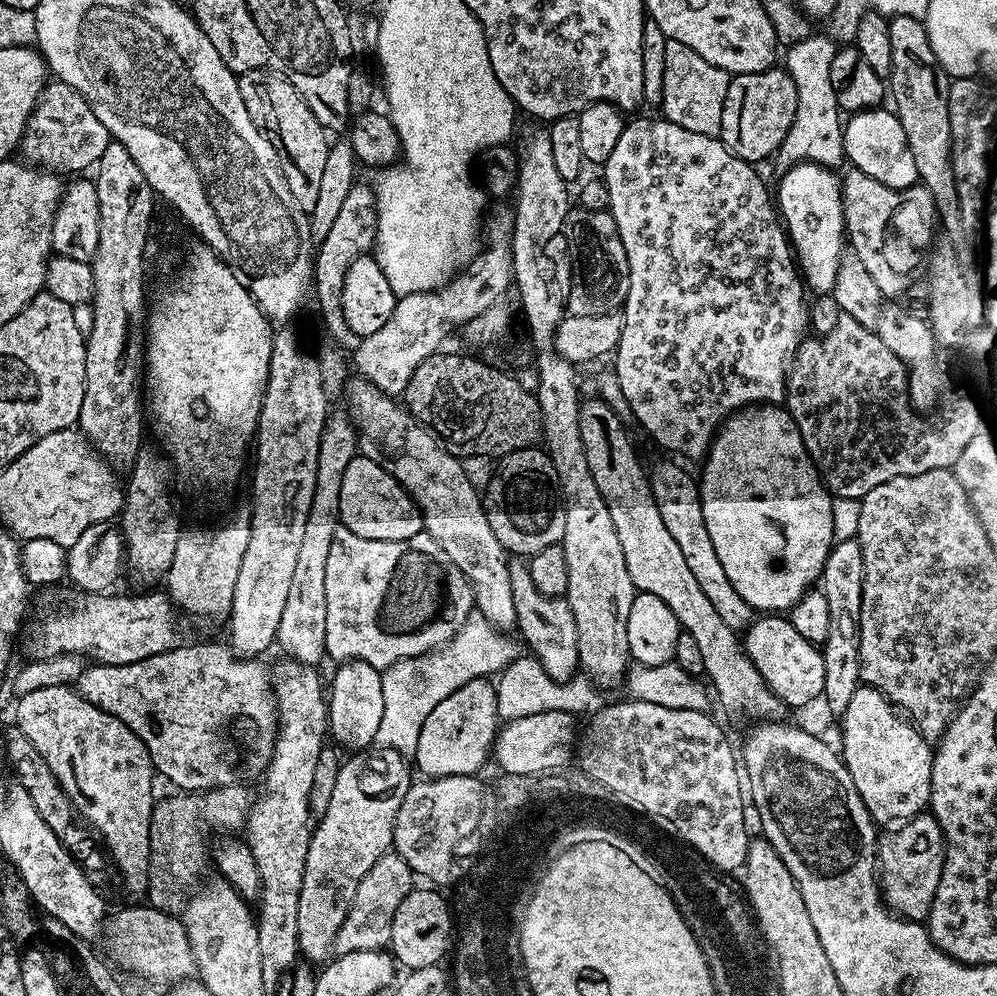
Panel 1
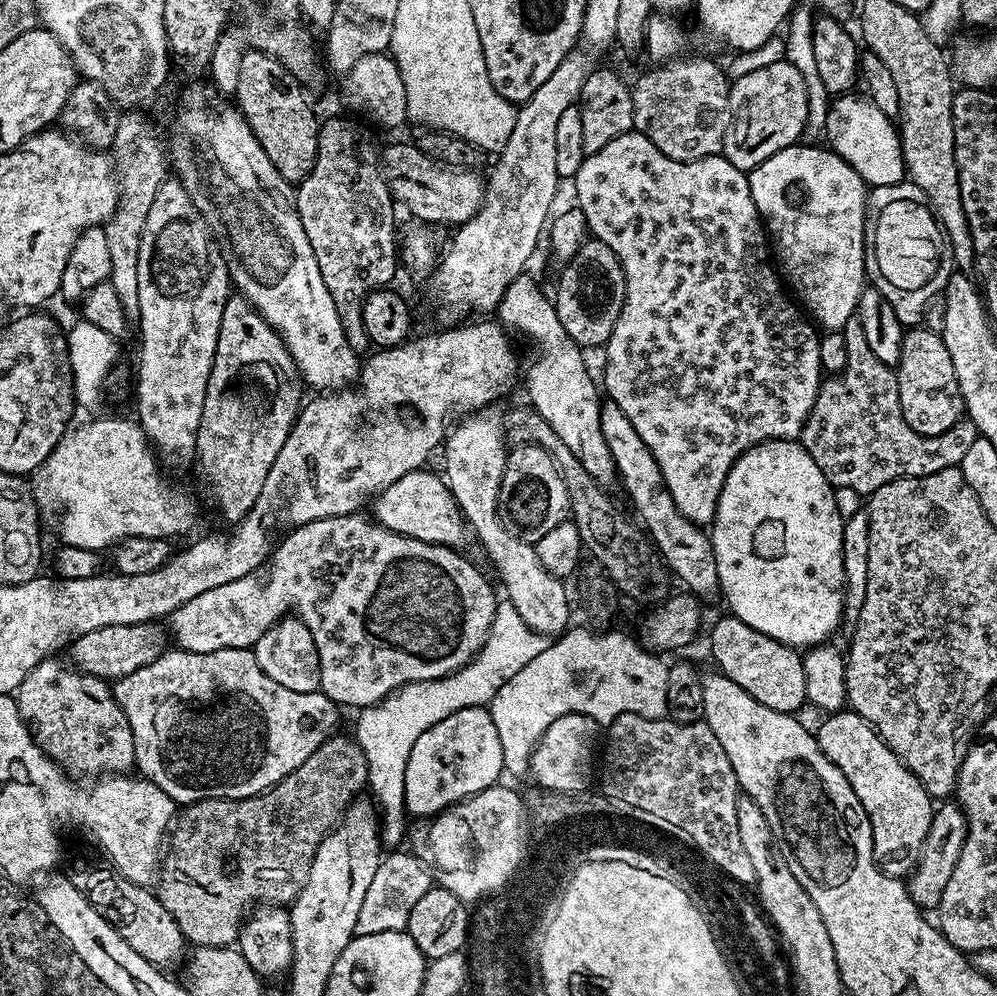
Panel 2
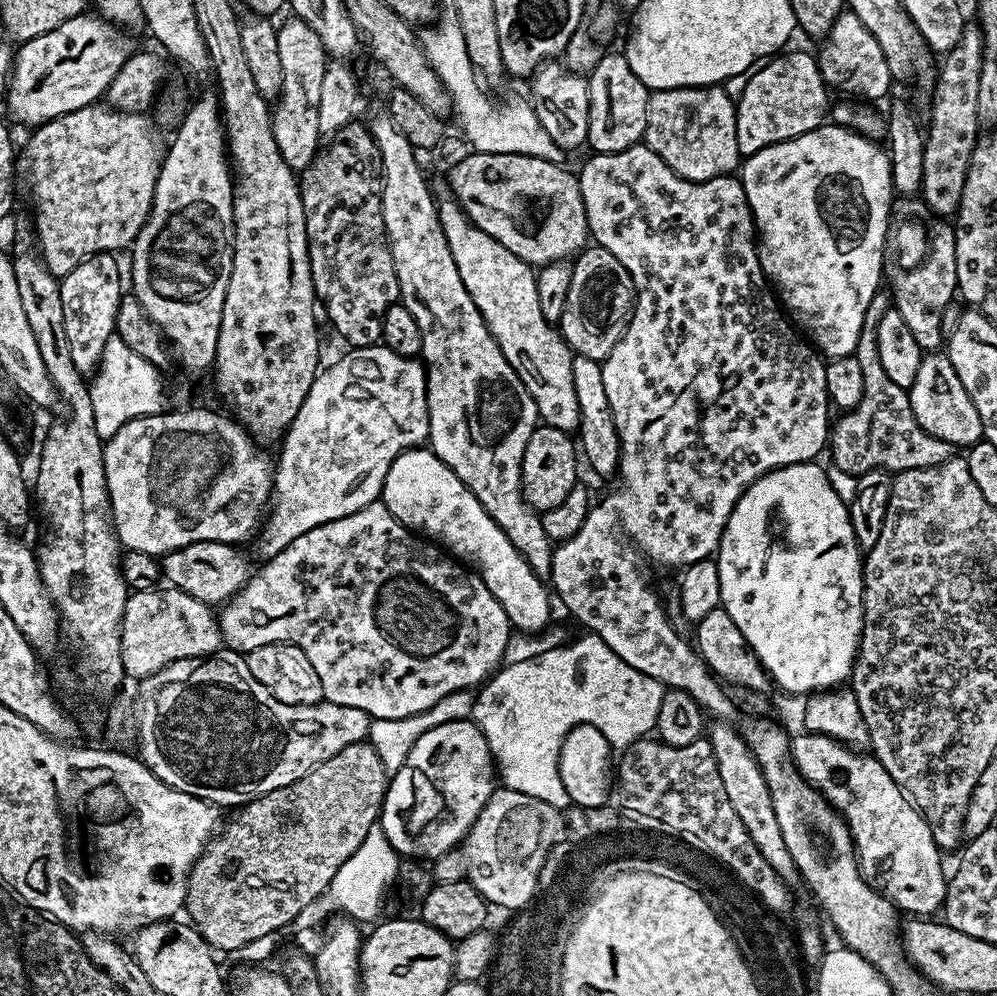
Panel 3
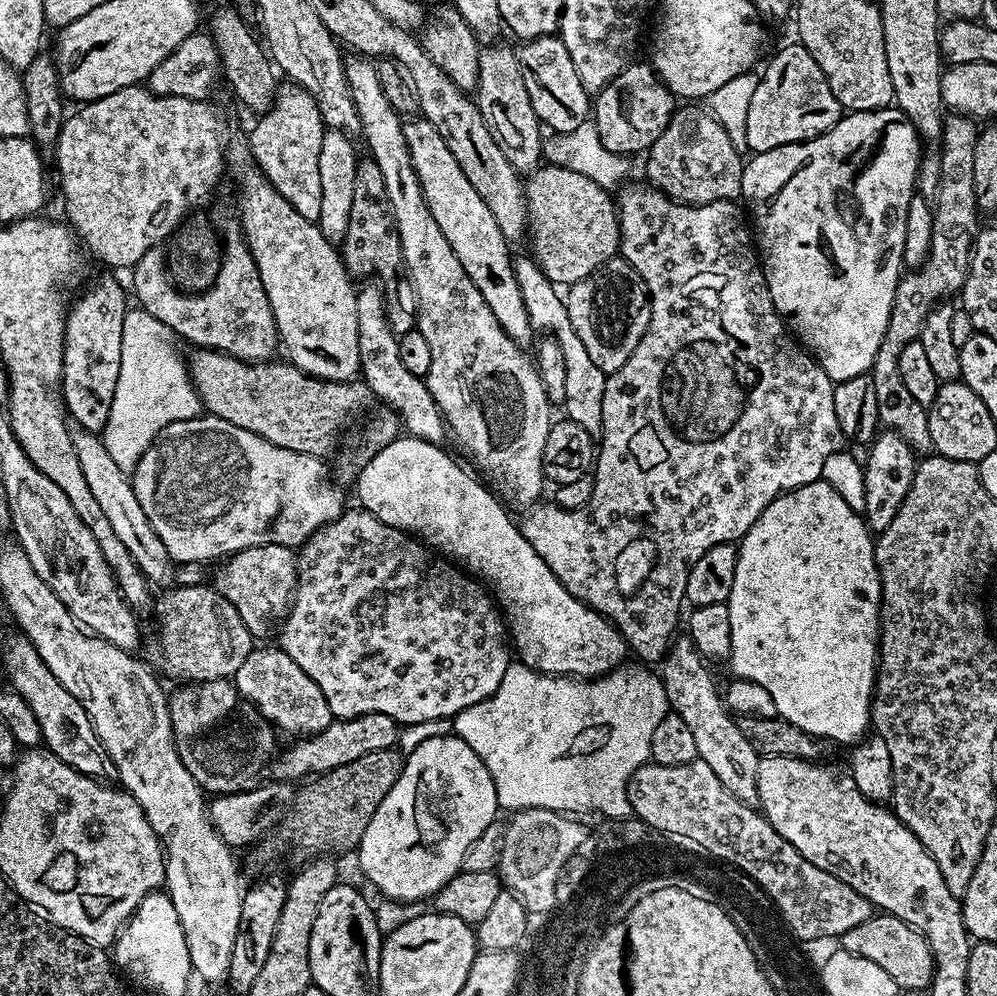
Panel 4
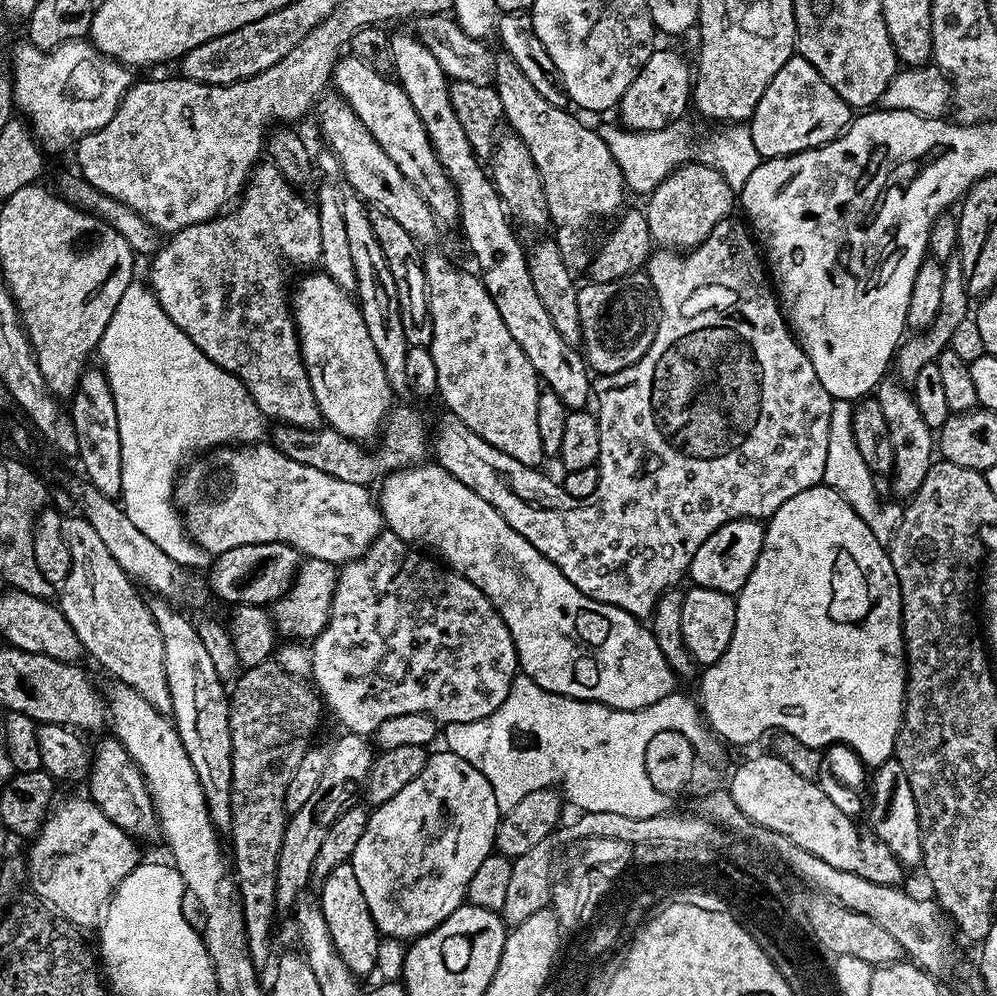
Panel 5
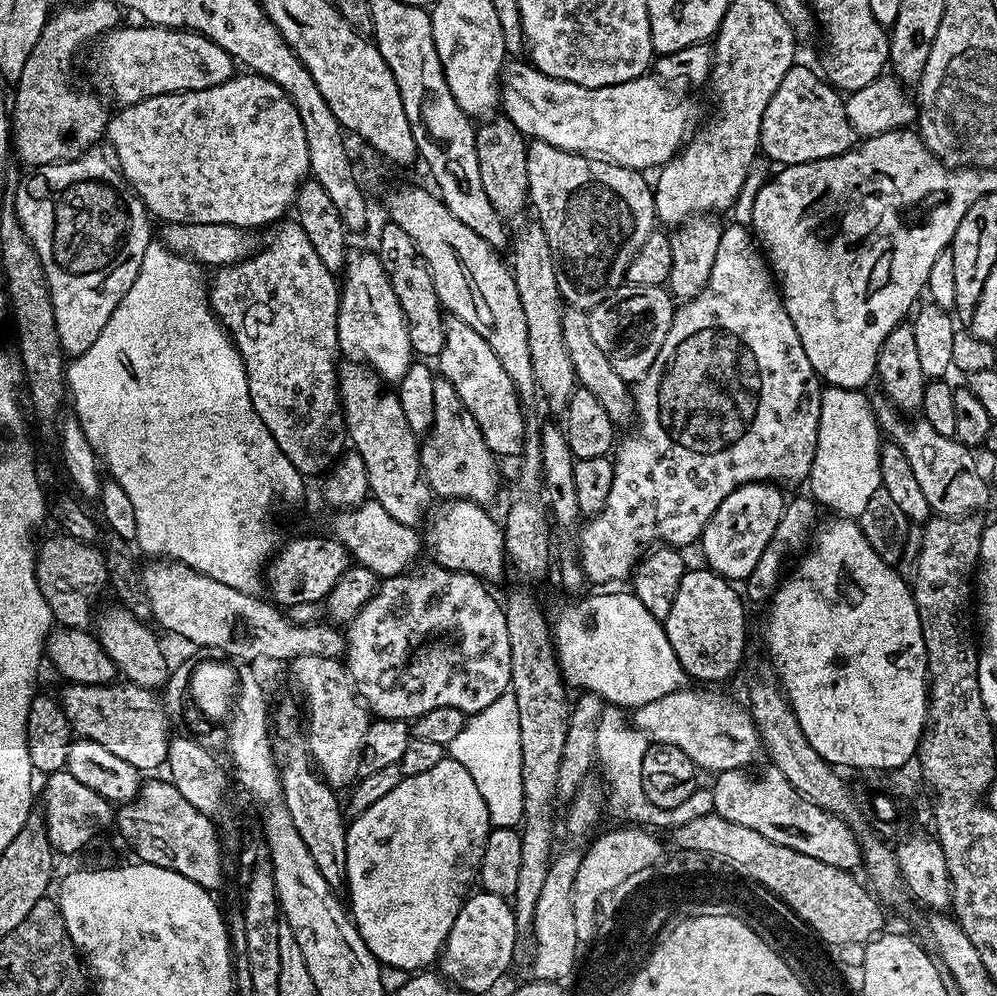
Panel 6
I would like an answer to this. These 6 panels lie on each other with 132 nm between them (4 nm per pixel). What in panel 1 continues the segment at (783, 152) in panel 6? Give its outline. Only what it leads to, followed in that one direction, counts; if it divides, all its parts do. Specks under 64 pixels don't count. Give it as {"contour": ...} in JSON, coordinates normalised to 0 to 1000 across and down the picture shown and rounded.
{"contour":[[[775,66],[757,72],[734,76],[728,90],[728,106],[724,106],[724,127],[720,140],[740,159],[751,163],[766,161],[777,154],[788,139],[798,117],[800,94],[796,78],[785,67]]]}

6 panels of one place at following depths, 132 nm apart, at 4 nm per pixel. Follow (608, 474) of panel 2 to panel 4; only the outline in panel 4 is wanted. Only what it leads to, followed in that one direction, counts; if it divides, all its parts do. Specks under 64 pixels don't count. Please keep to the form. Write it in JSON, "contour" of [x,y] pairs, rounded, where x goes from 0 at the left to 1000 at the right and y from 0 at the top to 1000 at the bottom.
{"contour":[[[413,119],[417,120],[411,121],[410,124],[408,121],[404,126],[405,139],[411,153],[411,163],[419,177],[423,195],[427,199],[427,207],[431,211],[431,215],[435,215],[435,223],[439,223],[439,231],[443,231],[443,235],[447,235],[447,243],[451,243],[459,263],[463,263],[463,271],[467,271],[471,283],[475,283],[475,287],[479,287],[479,295],[483,295],[483,299],[487,299],[487,307],[491,307],[491,311],[495,311],[495,319],[499,319],[499,327],[504,327],[504,331],[508,331],[508,335],[517,345],[530,347],[532,344],[531,346],[533,346],[536,330],[528,315],[528,303],[524,303],[524,291],[520,287],[514,270],[516,257],[515,254],[510,254],[512,242],[506,238],[504,231],[499,231],[499,223],[495,223],[495,215],[491,215],[491,207],[487,207],[487,203],[483,203],[479,191],[475,191],[475,187],[471,187],[471,182],[467,180],[467,175],[463,175],[463,170],[459,168],[455,155],[451,155],[451,147],[447,147],[447,143],[443,143],[443,135],[439,135],[439,131],[435,131],[435,127],[431,127],[429,120]]]}

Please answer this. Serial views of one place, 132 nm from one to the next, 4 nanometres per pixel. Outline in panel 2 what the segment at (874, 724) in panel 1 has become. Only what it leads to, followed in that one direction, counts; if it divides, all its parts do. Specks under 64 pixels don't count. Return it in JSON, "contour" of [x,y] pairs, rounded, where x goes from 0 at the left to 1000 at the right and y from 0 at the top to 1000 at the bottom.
{"contour":[[[844,713],[827,718],[825,722],[822,732],[816,735],[818,744],[824,757],[828,757],[828,761],[832,761],[845,777],[849,777],[849,785],[853,785],[861,805],[865,805],[873,821],[875,857],[880,867],[892,880],[906,881],[913,871],[911,858],[926,848],[933,833],[936,800],[932,799],[925,785],[921,785],[919,778],[900,761],[897,753],[889,749],[869,721],[854,713]]]}

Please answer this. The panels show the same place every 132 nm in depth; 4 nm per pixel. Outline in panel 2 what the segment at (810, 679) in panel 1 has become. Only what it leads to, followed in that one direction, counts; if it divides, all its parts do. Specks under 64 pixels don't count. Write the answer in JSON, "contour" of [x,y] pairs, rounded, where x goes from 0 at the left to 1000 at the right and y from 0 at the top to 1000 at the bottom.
{"contour":[[[726,616],[714,631],[714,659],[718,662],[717,670],[728,681],[740,685],[764,709],[791,717],[801,716],[801,711],[807,710],[810,698],[806,661],[792,648],[756,633],[756,629],[748,629],[739,618]]]}

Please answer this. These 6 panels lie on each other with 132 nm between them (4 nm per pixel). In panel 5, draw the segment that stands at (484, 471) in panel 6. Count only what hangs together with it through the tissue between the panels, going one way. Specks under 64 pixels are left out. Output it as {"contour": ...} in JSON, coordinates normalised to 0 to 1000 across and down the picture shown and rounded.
{"contour":[[[398,405],[386,418],[379,445],[374,454],[368,454],[364,445],[349,442],[343,436],[328,428],[319,430],[278,429],[276,449],[286,454],[295,464],[303,464],[307,468],[315,468],[315,472],[323,472],[335,480],[343,480],[343,484],[355,484],[373,488],[389,475],[402,470],[412,470],[424,463],[431,454],[431,430],[413,410]]]}

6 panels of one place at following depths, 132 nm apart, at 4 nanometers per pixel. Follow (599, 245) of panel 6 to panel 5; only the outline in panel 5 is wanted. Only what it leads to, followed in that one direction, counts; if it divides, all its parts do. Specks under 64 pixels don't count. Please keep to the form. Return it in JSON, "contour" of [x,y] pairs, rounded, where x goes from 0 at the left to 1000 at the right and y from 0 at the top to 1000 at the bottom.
{"contour":[[[508,54],[496,57],[495,87],[506,107],[508,124],[514,128],[511,130],[517,137],[528,143],[528,151],[532,151],[532,159],[536,159],[536,167],[540,169],[540,175],[544,179],[552,229],[553,232],[558,232],[556,240],[564,257],[564,263],[575,275],[582,275],[585,269],[587,272],[594,264],[596,246],[599,244],[598,236],[605,231],[606,224],[609,221],[617,222],[627,208],[628,186],[624,179],[624,171],[620,171],[620,163],[616,163],[616,155],[612,155],[608,143],[604,143],[601,132],[597,128],[589,129],[580,117],[570,113],[569,107],[561,108],[548,102],[548,98],[544,98],[544,94],[540,94],[540,90],[532,86],[532,78],[524,74],[516,58]]]}

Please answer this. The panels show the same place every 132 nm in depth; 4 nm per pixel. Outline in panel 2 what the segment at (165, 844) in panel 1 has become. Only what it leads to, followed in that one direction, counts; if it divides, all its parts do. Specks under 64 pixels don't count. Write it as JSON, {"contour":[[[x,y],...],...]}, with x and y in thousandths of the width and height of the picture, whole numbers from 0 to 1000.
{"contour":[[[334,737],[327,745],[323,745],[323,749],[319,749],[319,753],[315,753],[315,757],[311,757],[311,761],[307,761],[307,765],[303,765],[303,769],[299,769],[299,773],[295,773],[287,781],[283,781],[283,785],[268,791],[265,795],[260,795],[257,799],[242,803],[200,803],[197,807],[188,808],[180,816],[171,835],[166,858],[158,872],[158,889],[160,888],[158,899],[163,910],[166,910],[166,914],[174,919],[175,925],[182,932],[185,943],[190,949],[198,952],[203,950],[228,952],[236,949],[240,945],[242,931],[255,910],[262,906],[269,910],[289,910],[299,902],[303,890],[307,890],[307,882],[311,878],[311,865],[315,865],[315,857],[319,857],[319,849],[323,849],[325,842],[341,826],[341,821],[349,808],[364,796],[361,794],[369,791],[369,766],[363,749],[352,738],[341,738]]]}

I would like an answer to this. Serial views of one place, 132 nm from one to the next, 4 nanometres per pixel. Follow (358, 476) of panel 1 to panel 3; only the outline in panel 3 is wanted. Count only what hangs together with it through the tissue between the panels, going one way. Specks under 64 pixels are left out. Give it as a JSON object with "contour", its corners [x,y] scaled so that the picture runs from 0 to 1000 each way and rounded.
{"contour":[[[422,448],[407,452],[391,468],[391,476],[387,476],[387,484],[383,495],[383,504],[399,520],[399,524],[407,530],[416,531],[422,539],[436,544],[446,555],[452,556],[458,563],[464,564],[472,573],[483,580],[487,592],[499,600],[504,612],[508,612],[510,626],[515,632],[526,637],[541,637],[552,627],[550,621],[550,594],[547,583],[538,577],[533,568],[520,556],[516,544],[504,536],[499,524],[487,516],[483,504],[475,500],[475,496],[428,449]]]}

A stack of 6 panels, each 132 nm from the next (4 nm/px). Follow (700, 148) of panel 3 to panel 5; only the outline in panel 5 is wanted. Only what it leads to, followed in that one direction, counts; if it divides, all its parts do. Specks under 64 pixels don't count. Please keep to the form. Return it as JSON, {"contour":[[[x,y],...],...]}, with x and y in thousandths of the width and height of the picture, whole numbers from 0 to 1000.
{"contour":[[[687,163],[649,198],[648,216],[655,242],[666,251],[699,249],[720,223],[735,216],[736,194],[728,178],[709,163]]]}

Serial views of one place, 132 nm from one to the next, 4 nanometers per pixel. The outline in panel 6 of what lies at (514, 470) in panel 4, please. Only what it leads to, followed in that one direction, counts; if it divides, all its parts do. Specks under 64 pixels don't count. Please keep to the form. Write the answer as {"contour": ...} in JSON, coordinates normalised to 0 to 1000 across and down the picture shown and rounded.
{"contour":[[[452,316],[446,320],[445,330],[447,347],[439,359],[440,377],[450,382],[455,392],[459,392],[459,400],[463,400],[467,412],[475,416],[479,424],[479,432],[483,432],[483,440],[487,440],[487,448],[491,448],[494,456],[499,460],[521,459],[526,453],[527,407],[518,394],[516,384],[512,384],[512,376],[504,371],[504,363],[499,363],[499,355],[491,351],[491,343],[487,343],[487,339],[479,335],[479,331],[467,327],[467,323]]]}

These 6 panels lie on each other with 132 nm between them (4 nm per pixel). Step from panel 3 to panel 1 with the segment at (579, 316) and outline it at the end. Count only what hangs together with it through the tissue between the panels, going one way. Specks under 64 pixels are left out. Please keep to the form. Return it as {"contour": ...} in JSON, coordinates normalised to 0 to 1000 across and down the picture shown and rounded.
{"contour":[[[575,208],[566,224],[564,241],[570,244],[570,261],[574,264],[574,286],[570,289],[570,297],[568,295],[569,316],[608,317],[619,312],[630,294],[630,264],[613,213]]]}

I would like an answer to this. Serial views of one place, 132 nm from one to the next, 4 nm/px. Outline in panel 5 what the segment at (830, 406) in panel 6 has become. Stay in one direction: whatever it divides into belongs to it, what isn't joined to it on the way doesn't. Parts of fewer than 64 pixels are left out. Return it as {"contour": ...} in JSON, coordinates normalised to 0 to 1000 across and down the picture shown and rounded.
{"contour":[[[838,402],[834,408],[832,435],[828,454],[828,472],[826,473],[825,485],[845,496],[854,510],[873,529],[883,547],[891,549],[896,542],[901,528],[907,519],[907,510],[891,508],[885,512],[883,497],[876,486],[876,475],[869,468],[865,456],[858,447],[856,436],[856,405],[852,402]]]}

